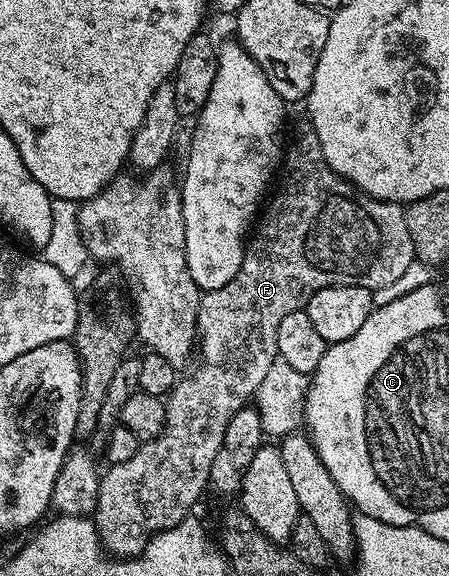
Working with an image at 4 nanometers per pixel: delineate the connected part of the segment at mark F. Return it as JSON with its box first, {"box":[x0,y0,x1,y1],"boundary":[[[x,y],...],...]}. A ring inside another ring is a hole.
{"box":[93,126,416,558],"boundary":[[[303,126],[303,129],[296,134],[295,141],[292,144],[290,141],[286,145],[285,155],[281,160],[281,175],[278,177],[277,187],[274,189],[274,192],[270,199],[266,201],[265,207],[262,209],[261,215],[254,225],[253,235],[248,239],[247,247],[243,249],[241,270],[237,270],[237,274],[233,274],[233,278],[229,278],[229,282],[225,282],[225,286],[221,286],[212,292],[202,293],[199,297],[199,313],[195,323],[199,368],[193,369],[188,376],[180,375],[176,379],[175,387],[167,393],[165,397],[167,425],[163,427],[163,432],[157,438],[142,441],[137,454],[133,454],[133,458],[129,458],[129,462],[110,465],[102,473],[93,519],[95,521],[95,529],[99,531],[99,541],[103,543],[103,547],[107,549],[108,553],[116,558],[139,555],[140,552],[145,550],[145,546],[156,532],[169,530],[192,515],[191,507],[202,498],[203,491],[205,493],[208,491],[211,483],[213,458],[217,458],[217,450],[221,450],[221,438],[225,438],[225,426],[229,426],[229,418],[233,418],[233,414],[237,414],[237,410],[244,408],[248,401],[256,395],[258,387],[261,386],[261,382],[265,379],[265,374],[269,371],[269,366],[272,365],[273,360],[277,357],[275,350],[277,326],[281,326],[282,320],[288,314],[300,311],[306,305],[309,297],[317,290],[325,290],[329,286],[361,286],[362,288],[372,290],[381,286],[389,286],[389,282],[395,281],[396,278],[401,278],[401,274],[405,274],[405,270],[409,270],[409,266],[416,263],[413,238],[409,238],[409,222],[407,221],[404,205],[367,196],[361,189],[344,180],[341,174],[333,171],[329,166],[329,162],[325,162],[325,154],[321,150],[321,142],[310,126]]]}

